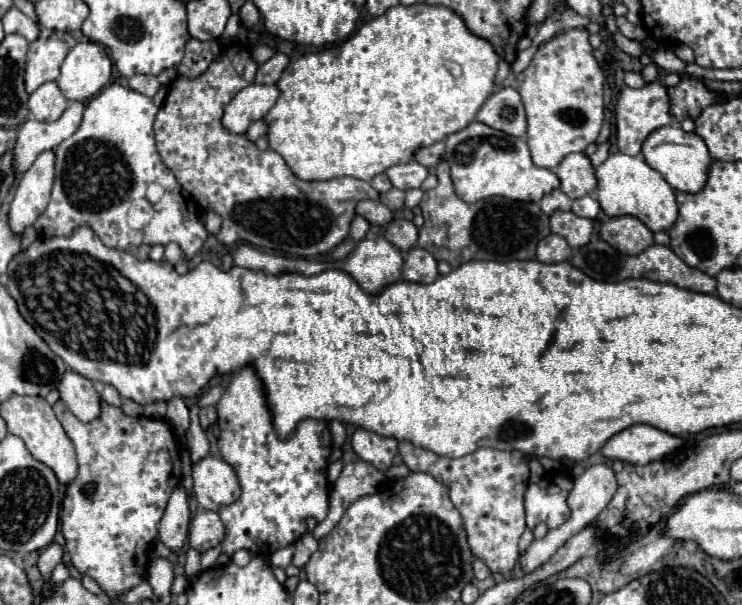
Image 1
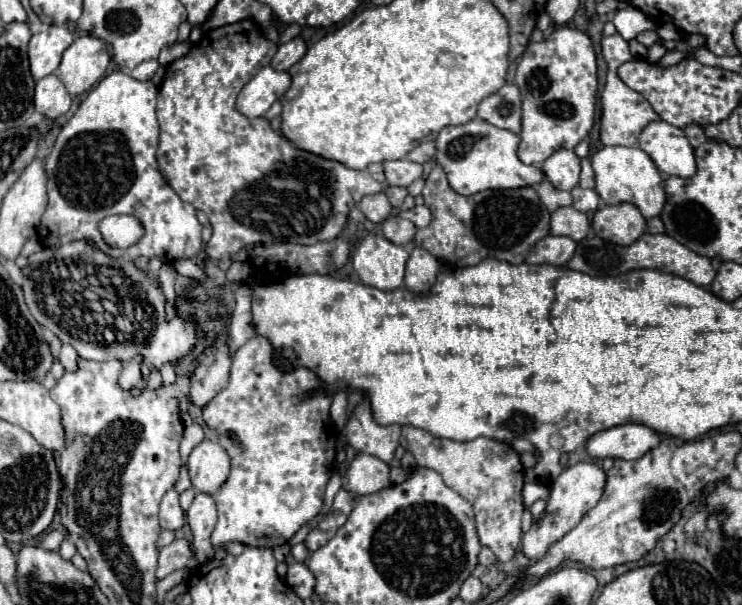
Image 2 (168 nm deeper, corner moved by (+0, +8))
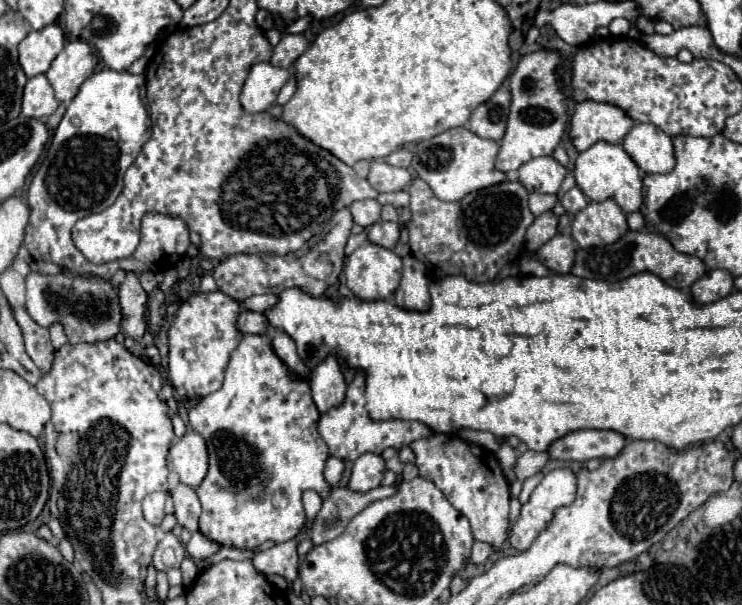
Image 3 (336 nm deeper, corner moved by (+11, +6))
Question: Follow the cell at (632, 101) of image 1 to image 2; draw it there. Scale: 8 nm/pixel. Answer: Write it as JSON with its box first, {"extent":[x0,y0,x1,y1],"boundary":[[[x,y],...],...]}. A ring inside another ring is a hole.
{"extent":[601,72,659,146],"boundary":[[[607,72],[607,84],[603,88],[601,94],[601,108],[603,108],[603,116],[601,116],[601,142],[605,146],[617,144],[617,146],[635,146],[639,140],[641,130],[659,118],[659,114],[653,110],[653,106],[635,90],[631,90],[619,76],[609,76]]]}

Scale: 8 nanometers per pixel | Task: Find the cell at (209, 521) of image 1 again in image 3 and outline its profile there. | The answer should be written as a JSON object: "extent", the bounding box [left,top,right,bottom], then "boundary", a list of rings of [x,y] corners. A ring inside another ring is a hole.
{"extent":[168,484,200,532],"boundary":[[[178,484],[174,488],[168,490],[168,494],[172,496],[174,508],[176,508],[176,518],[178,524],[188,528],[190,532],[198,530],[198,518],[200,518],[200,500],[196,496],[196,490],[192,490],[186,484]]]}

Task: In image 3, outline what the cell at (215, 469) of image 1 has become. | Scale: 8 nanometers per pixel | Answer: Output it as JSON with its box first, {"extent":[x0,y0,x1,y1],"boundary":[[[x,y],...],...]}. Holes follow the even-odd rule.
{"extent":[168,430,208,488],"boundary":[[[194,430],[186,432],[182,438],[176,438],[174,444],[168,450],[168,468],[178,474],[178,478],[180,478],[182,484],[198,488],[200,482],[204,480],[206,472],[208,472],[208,454],[206,454],[204,438],[198,432],[194,432]]]}

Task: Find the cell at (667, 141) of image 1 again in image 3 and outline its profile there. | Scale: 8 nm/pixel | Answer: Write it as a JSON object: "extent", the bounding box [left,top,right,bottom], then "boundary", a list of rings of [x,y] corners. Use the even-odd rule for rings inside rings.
{"extent":[622,124,676,174],"boundary":[[[634,124],[624,136],[622,148],[646,174],[664,174],[676,164],[672,156],[672,138],[654,124]]]}

